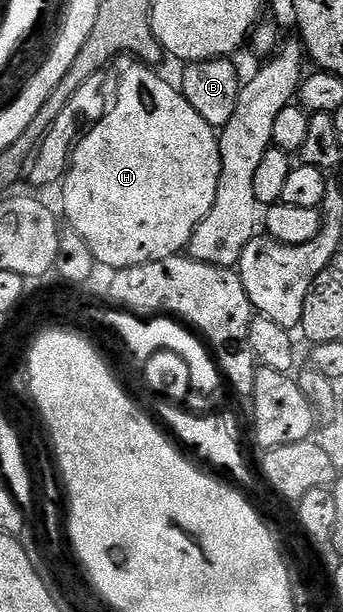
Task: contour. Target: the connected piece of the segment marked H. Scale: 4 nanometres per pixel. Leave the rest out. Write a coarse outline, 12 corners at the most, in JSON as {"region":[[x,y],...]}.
{"region":[[137,59],[61,205],[109,271],[178,256],[219,133]]}

